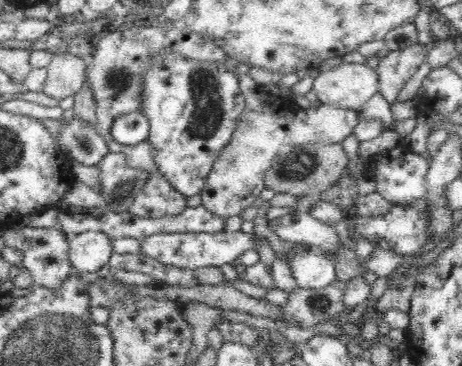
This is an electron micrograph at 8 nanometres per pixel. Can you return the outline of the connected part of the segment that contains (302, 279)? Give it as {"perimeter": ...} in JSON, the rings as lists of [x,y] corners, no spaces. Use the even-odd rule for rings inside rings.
{"perimeter":[[[314,249],[298,253],[290,261],[290,269],[298,287],[319,290],[333,284],[336,278],[334,264],[323,253]]]}

